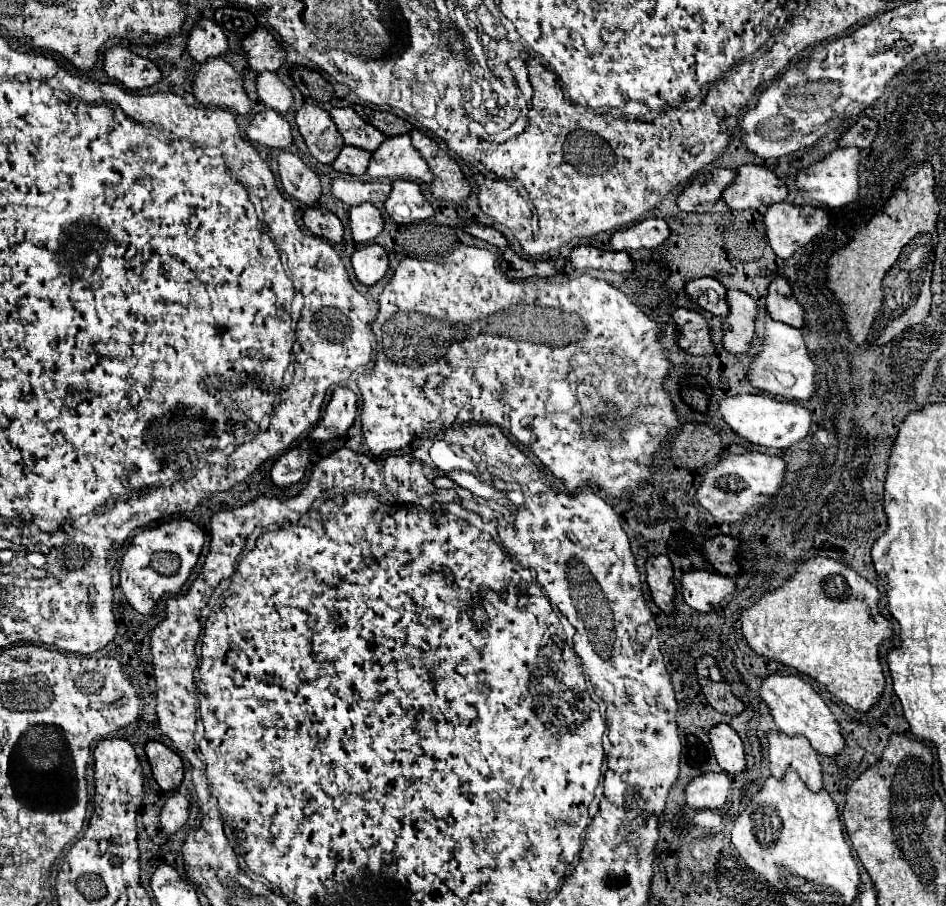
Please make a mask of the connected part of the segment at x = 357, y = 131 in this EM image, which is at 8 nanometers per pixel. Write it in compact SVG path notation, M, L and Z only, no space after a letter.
M343 107L343 109L331 109L329 111L339 133L345 139L345 145L353 145L365 151L375 151L385 139L385 133L379 133L379 129L375 129L373 125L365 123L351 107Z

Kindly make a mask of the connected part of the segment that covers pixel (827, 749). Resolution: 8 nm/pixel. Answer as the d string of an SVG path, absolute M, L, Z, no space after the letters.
M771 675L761 685L761 699L769 705L771 715L779 727L779 731L787 735L803 735L809 739L809 743L817 749L817 753L827 757L837 757L847 741L841 733L841 725L837 723L835 715L829 711L825 701L819 697L819 693L805 683L797 675Z

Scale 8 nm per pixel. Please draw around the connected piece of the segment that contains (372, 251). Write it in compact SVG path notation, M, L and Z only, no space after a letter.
M373 243L353 253L351 265L363 285L375 285L389 271L389 255L381 245Z

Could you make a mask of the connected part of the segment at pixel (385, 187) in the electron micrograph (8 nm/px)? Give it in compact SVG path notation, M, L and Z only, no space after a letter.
M339 177L333 179L331 193L351 207L369 201L381 209L383 201L387 199L387 193L391 193L391 181L357 181Z

